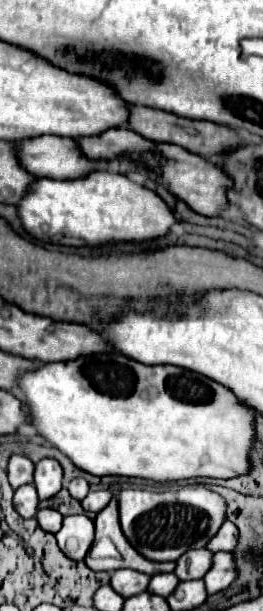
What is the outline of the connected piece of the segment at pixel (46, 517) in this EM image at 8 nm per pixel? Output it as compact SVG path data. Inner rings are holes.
M39 510L37 512L37 522L45 532L51 532L51 534L59 532L61 520L63 520L63 516L57 510Z

